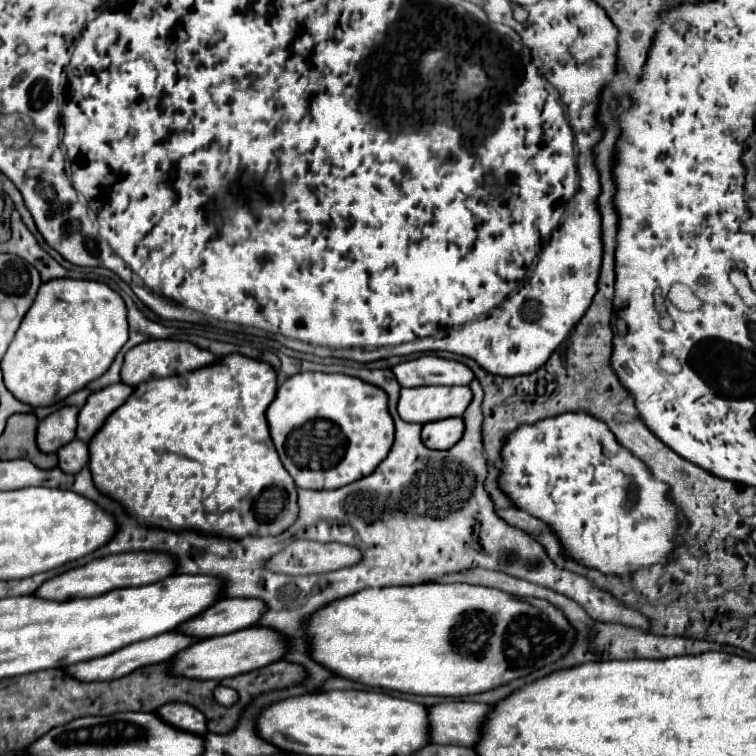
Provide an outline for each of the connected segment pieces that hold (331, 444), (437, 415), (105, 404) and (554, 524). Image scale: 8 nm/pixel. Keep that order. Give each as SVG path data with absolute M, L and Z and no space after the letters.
M299 372L287 378L279 386L277 398L267 408L267 422L279 458L293 476L295 486L311 490L341 488L371 474L387 458L395 440L395 424L387 410L387 394L381 388L347 374Z
M421 386L401 388L397 412L405 422L435 422L463 416L471 404L469 386Z
M117 382L117 384L109 384L103 390L93 392L85 406L79 410L79 428L77 428L77 438L83 442L89 442L91 436L103 426L105 418L119 408L127 396L133 392L131 386Z
M565 412L537 424L519 426L503 446L501 488L521 510L547 522L561 538L567 554L605 574L629 574L639 566L663 562L679 542L677 508L667 498L667 486L651 478L647 466L623 448L605 422L587 412Z

